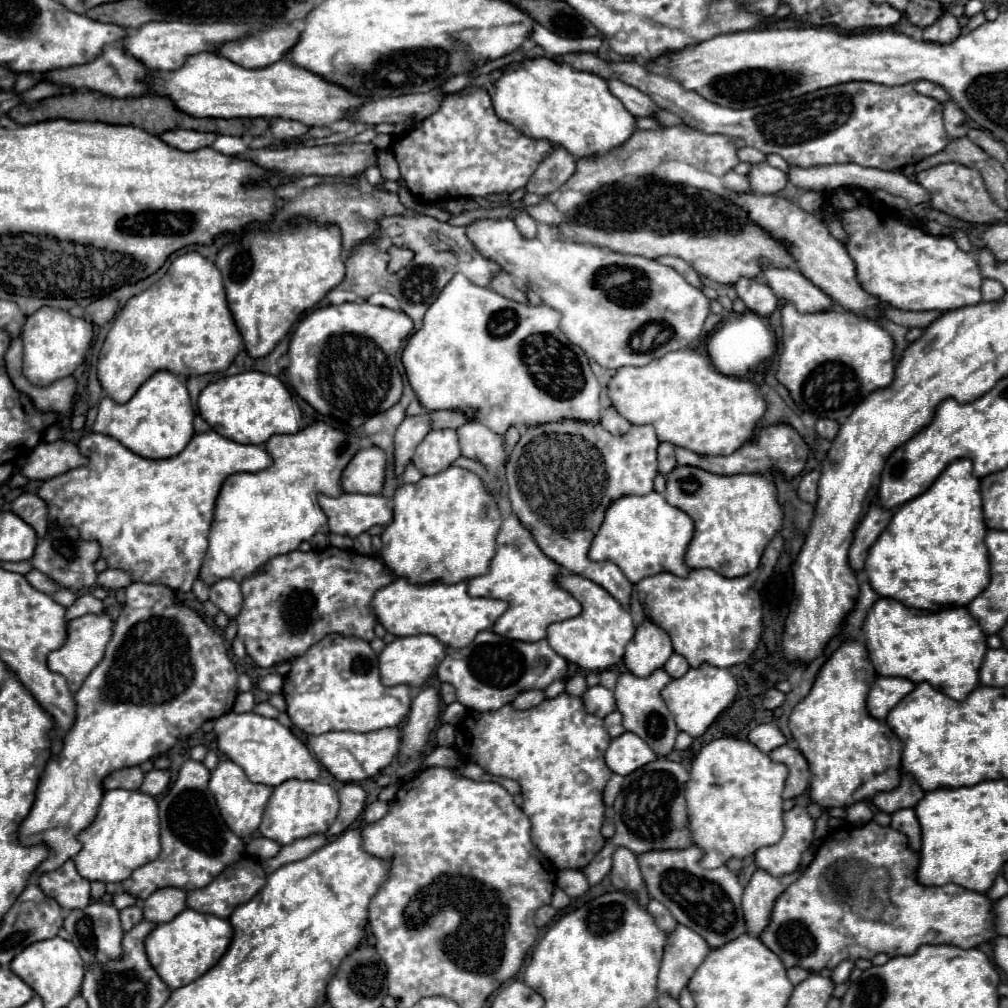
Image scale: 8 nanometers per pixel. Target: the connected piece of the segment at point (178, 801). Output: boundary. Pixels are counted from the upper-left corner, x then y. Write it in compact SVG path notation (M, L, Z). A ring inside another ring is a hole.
M188 759L180 767L178 779L158 801L162 853L158 859L138 867L126 881L122 881L122 891L148 899L154 891L164 887L178 887L184 891L200 889L218 877L226 867L242 859L246 845L222 821L214 795L208 791L208 781L210 771L202 763Z

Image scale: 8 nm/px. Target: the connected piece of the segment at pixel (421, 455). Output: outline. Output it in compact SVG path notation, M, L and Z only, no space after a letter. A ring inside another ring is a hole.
M454 429L430 431L416 447L412 463L422 475L436 475L448 469L460 457L458 435Z

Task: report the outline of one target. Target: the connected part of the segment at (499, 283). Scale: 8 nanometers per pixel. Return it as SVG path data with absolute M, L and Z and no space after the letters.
M498 273L498 275L492 279L492 289L494 289L496 293L500 293L502 297L512 299L512 301L516 301L516 303L524 303L524 305L530 303L528 297L526 297L526 291L522 291L520 287L516 287L516 285L512 283L512 275L508 275L508 273Z

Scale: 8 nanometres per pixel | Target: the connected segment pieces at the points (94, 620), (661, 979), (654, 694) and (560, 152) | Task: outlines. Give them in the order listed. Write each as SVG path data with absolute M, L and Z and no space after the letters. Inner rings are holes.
M102 613L102 615L84 615L78 619L68 621L68 631L66 631L66 643L52 651L48 655L48 669L54 673L60 673L66 677L68 687L72 693L76 693L82 685L82 681L88 677L88 673L98 665L98 661L104 657L104 649L112 637L112 619Z
M678 925L678 929L668 935L658 973L658 991L678 999L694 969L704 961L706 953L710 953L710 945L704 941L704 937L684 925Z
M658 669L654 671L650 677L646 679L640 679L640 677L634 677L632 673L622 673L618 677L618 683L616 683L616 689L614 689L614 697L616 697L616 709L622 713L622 723L624 723L624 729L626 731L632 731L636 733L638 737L642 737L648 747L658 755L658 757L668 757L674 749L674 741L676 741L676 735L678 735L678 729L676 729L676 723L674 723L674 717L670 715L666 703L662 701L660 697L660 691L670 683L672 679L668 677L668 673L664 669Z
M556 147L532 173L526 189L528 193L552 193L560 189L576 169L576 161L560 147Z

